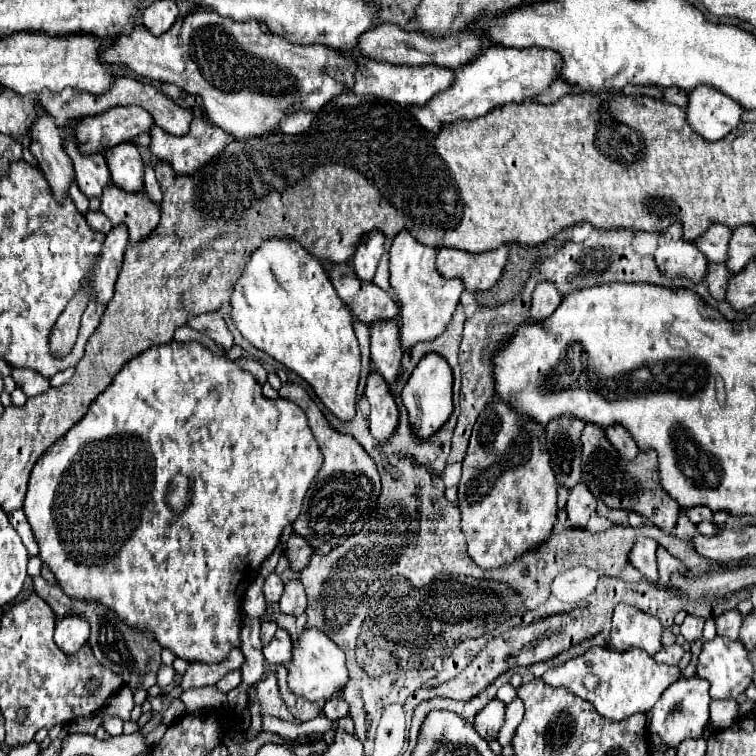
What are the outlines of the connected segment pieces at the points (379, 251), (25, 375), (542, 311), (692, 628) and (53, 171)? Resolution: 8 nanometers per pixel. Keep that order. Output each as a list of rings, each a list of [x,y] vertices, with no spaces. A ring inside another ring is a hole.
[[[378,230],[364,234],[360,238],[360,244],[358,244],[354,258],[352,258],[352,266],[354,266],[356,276],[364,282],[372,282],[382,254],[384,254],[384,234]]]
[[[12,368],[12,378],[14,378],[16,386],[24,390],[26,396],[42,394],[42,392],[50,386],[50,384],[48,384],[48,378],[44,378],[44,376],[38,374],[38,372],[26,370],[26,368]]]
[[[540,282],[532,292],[532,308],[530,308],[530,322],[542,322],[560,306],[562,296],[558,294],[552,282]]]
[[[686,616],[686,620],[682,622],[682,636],[686,638],[686,642],[694,642],[698,638],[702,638],[702,628],[704,628],[704,618],[698,616]]]
[[[38,118],[34,130],[30,132],[32,146],[30,152],[38,160],[52,194],[58,202],[68,196],[68,188],[74,182],[74,168],[70,156],[62,148],[60,130],[50,122],[50,118]]]

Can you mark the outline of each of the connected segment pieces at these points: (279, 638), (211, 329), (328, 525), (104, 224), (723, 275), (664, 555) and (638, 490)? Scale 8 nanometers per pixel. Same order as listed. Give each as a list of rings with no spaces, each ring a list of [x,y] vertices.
[[[278,628],[272,642],[268,646],[264,646],[264,658],[268,664],[284,664],[290,660],[290,650],[292,650],[290,634],[286,630]]]
[[[206,312],[206,314],[194,316],[194,318],[188,320],[188,326],[190,326],[192,330],[204,332],[210,340],[214,340],[214,342],[216,342],[218,346],[222,346],[222,348],[234,346],[234,340],[232,340],[230,330],[226,328],[226,322],[224,322],[216,312]]]
[[[292,382],[284,384],[280,388],[280,398],[296,402],[306,412],[308,424],[324,454],[324,464],[316,474],[316,480],[310,484],[302,504],[302,512],[294,520],[292,528],[296,534],[306,538],[306,542],[318,554],[328,554],[334,546],[340,546],[346,538],[362,530],[362,526],[368,522],[380,494],[380,476],[374,460],[366,454],[366,450],[354,438],[334,430],[302,386]]]
[[[96,210],[96,212],[88,212],[86,214],[86,220],[88,220],[88,224],[94,228],[94,230],[100,230],[102,234],[108,234],[110,232],[110,228],[112,228],[112,224],[110,224],[110,220],[108,220],[108,216],[106,214],[102,214],[100,210]]]
[[[708,262],[706,266],[706,284],[708,284],[708,290],[712,294],[714,300],[724,300],[726,298],[726,282],[728,282],[728,276],[730,272],[726,272],[726,266],[724,264],[714,264],[714,262]]]
[[[658,544],[658,570],[660,570],[660,586],[662,588],[666,588],[666,584],[668,584],[668,578],[670,578],[670,574],[674,574],[674,572],[680,572],[680,574],[686,574],[686,568],[684,568],[684,564],[682,562],[678,562],[674,556],[670,556],[660,544]]]
[[[590,422],[586,424],[586,428],[582,432],[582,448],[584,448],[582,450],[582,478],[598,500],[602,500],[608,508],[624,508],[624,510],[644,514],[660,530],[664,530],[668,534],[674,532],[680,506],[660,486],[658,458],[656,458],[654,450],[646,450],[646,452],[638,450],[636,458],[628,462],[628,460],[620,458],[618,450],[614,450],[610,440],[606,438],[604,430]]]

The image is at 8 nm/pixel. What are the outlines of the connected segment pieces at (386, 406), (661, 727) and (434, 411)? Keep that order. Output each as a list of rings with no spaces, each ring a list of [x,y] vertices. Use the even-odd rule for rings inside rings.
[[[370,372],[364,388],[364,396],[370,402],[370,416],[368,426],[376,440],[384,442],[394,432],[394,426],[398,422],[398,408],[390,394],[388,384],[378,372]]]
[[[690,676],[690,678],[680,678],[672,686],[664,690],[660,700],[654,704],[654,708],[646,714],[648,716],[648,730],[658,734],[666,746],[676,748],[678,742],[686,738],[698,738],[702,736],[710,716],[708,716],[708,706],[710,706],[710,696],[708,696],[710,684],[700,678],[700,676]]]
[[[436,352],[424,354],[420,362],[416,364],[412,376],[408,378],[406,386],[402,388],[400,396],[402,396],[402,404],[408,410],[412,436],[420,440],[428,440],[434,432],[438,432],[446,424],[446,420],[450,418],[454,410],[452,406],[452,368],[440,354]]]

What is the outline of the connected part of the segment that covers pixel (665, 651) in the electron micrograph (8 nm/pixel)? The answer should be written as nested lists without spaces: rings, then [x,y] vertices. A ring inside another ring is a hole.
[[[674,644],[674,646],[662,646],[656,654],[654,654],[654,660],[656,662],[662,662],[662,664],[678,664],[680,658],[682,658],[684,650],[680,644]]]

